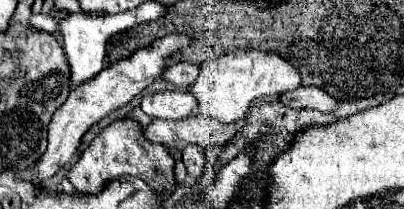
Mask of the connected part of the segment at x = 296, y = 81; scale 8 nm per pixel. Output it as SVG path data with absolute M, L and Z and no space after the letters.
M239 50L221 56L213 62L201 64L201 74L191 86L191 94L197 100L197 114L213 118L221 124L233 124L245 118L251 102L265 96L279 96L287 90L299 88L301 78L293 66L287 66L277 54L257 52L257 50Z

